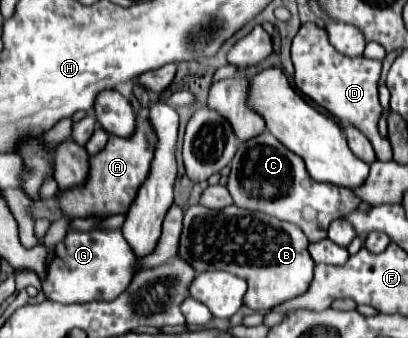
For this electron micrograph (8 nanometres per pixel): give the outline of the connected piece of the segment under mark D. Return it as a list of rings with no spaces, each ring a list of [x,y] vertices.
[[[315,23],[301,25],[291,45],[291,59],[295,65],[295,79],[293,79],[295,87],[307,97],[311,97],[317,105],[327,109],[331,115],[335,115],[337,119],[349,121],[359,131],[363,131],[371,141],[379,161],[391,161],[391,143],[385,141],[377,131],[377,121],[383,111],[377,97],[381,61],[369,59],[365,55],[349,57],[337,53],[337,49],[333,49],[333,45],[329,43],[327,31],[317,27]]]

